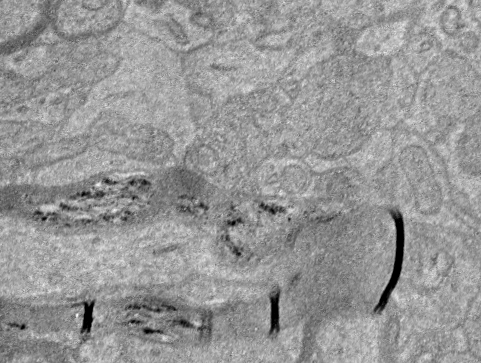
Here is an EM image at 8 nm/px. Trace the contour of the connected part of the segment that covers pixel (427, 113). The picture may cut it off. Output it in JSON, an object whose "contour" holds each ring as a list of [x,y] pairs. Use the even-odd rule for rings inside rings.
{"contour":[[[436,62],[417,75],[417,87],[412,103],[398,128],[424,136],[437,127],[440,117],[432,111],[426,102],[427,83],[435,68]]]}

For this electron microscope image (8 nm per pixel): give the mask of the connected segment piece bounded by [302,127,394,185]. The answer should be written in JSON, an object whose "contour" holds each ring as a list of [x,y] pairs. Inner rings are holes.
{"contour":[[[377,127],[353,152],[336,158],[324,158],[308,152],[302,160],[312,173],[322,175],[335,169],[352,169],[358,172],[367,184],[391,162],[394,130]]]}

